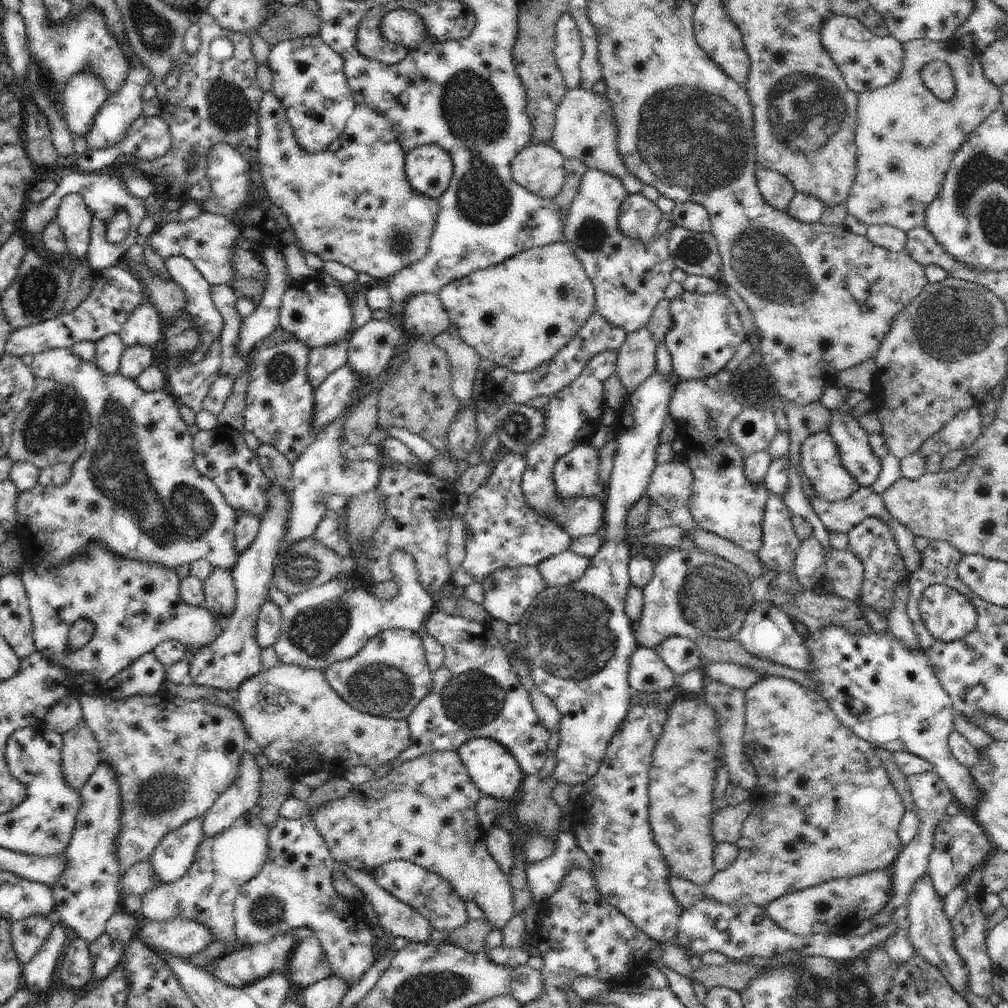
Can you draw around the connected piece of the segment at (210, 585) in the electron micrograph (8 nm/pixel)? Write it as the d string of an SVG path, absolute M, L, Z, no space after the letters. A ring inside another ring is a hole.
M214 567L204 583L205 599L200 604L210 608L216 616L226 621L233 614L235 608L236 588L230 568Z

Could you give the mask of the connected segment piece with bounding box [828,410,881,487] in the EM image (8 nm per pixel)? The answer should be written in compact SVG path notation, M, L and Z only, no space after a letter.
M834 410L828 432L838 447L846 472L861 487L871 487L880 476L881 461L872 452L869 434L862 428L859 420L854 420L850 413Z

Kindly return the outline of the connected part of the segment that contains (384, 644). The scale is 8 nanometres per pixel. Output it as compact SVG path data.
M399 628L379 632L356 656L334 663L324 674L330 686L352 708L396 720L407 719L418 703L430 694L433 683L421 637L418 633Z

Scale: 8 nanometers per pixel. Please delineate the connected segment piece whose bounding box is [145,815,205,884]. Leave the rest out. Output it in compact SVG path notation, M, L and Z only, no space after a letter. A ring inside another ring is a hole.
M204 815L188 820L180 828L166 834L152 854L145 858L160 882L176 882L190 868L198 846L205 838L203 824Z

